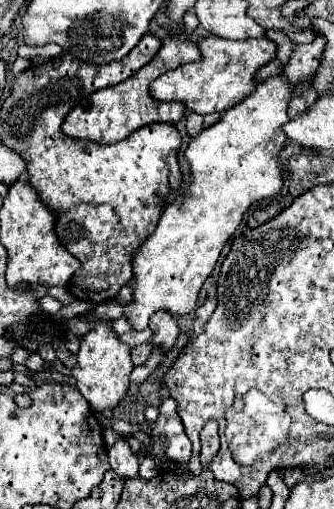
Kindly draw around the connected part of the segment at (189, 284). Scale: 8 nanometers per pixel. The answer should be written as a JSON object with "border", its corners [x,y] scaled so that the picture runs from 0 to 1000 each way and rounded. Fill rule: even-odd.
{"border":[[[853,145],[799,153],[650,244],[572,275],[554,310],[572,322],[578,358],[542,393],[488,413],[464,456],[398,507],[404,585],[374,625],[404,648],[434,648],[470,609],[506,609],[518,621],[584,609],[608,554],[632,542],[668,483],[698,468],[734,420],[781,393],[823,393],[847,377],[835,303],[865,283],[847,259],[847,244],[865,240],[859,204],[913,173],[919,161],[871,165]]]}

